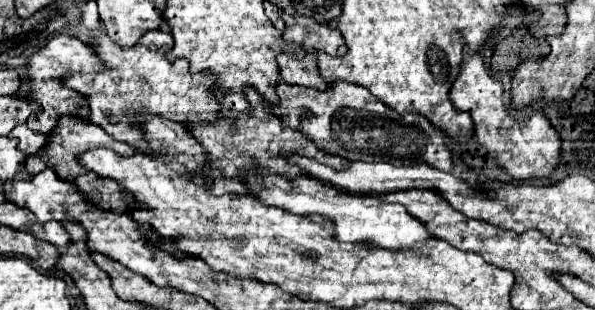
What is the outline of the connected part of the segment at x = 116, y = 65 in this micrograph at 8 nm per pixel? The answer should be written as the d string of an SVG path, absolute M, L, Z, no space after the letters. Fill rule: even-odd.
M104 27L98 29L98 37L92 35L92 43L88 43L98 59L102 61L104 69L98 73L68 73L64 77L62 85L68 89L74 89L82 93L90 105L90 121L94 125L100 125L106 129L108 135L112 135L118 141L124 141L136 149L146 149L146 141L142 139L142 133L138 129L138 123L134 123L134 117L138 111L160 115L172 121L178 121L182 125L198 123L198 121L212 121L222 111L222 107L216 103L212 91L208 89L216 77L210 73L190 73L188 61L174 61L170 63L164 57L164 51L172 47L172 35L164 33L160 29L144 33L140 41L128 49L116 45L106 33Z

